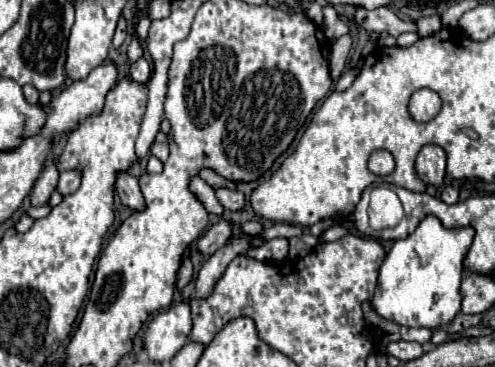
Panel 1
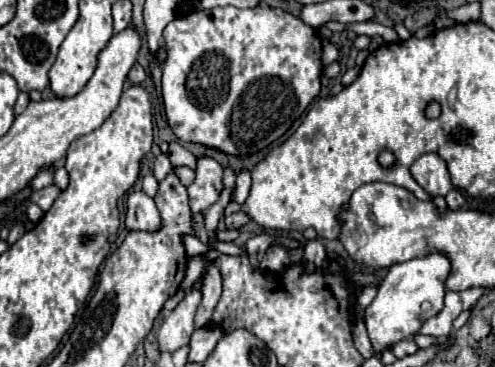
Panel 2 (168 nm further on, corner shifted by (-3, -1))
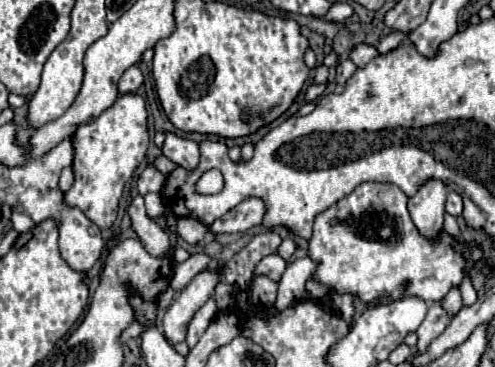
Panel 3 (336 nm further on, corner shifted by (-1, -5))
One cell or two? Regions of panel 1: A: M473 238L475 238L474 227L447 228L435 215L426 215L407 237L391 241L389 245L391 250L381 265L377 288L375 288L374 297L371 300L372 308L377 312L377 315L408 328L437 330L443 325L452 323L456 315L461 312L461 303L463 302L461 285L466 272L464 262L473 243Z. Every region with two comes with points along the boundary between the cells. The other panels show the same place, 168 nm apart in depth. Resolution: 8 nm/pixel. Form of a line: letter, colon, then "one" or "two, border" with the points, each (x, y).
A: one

